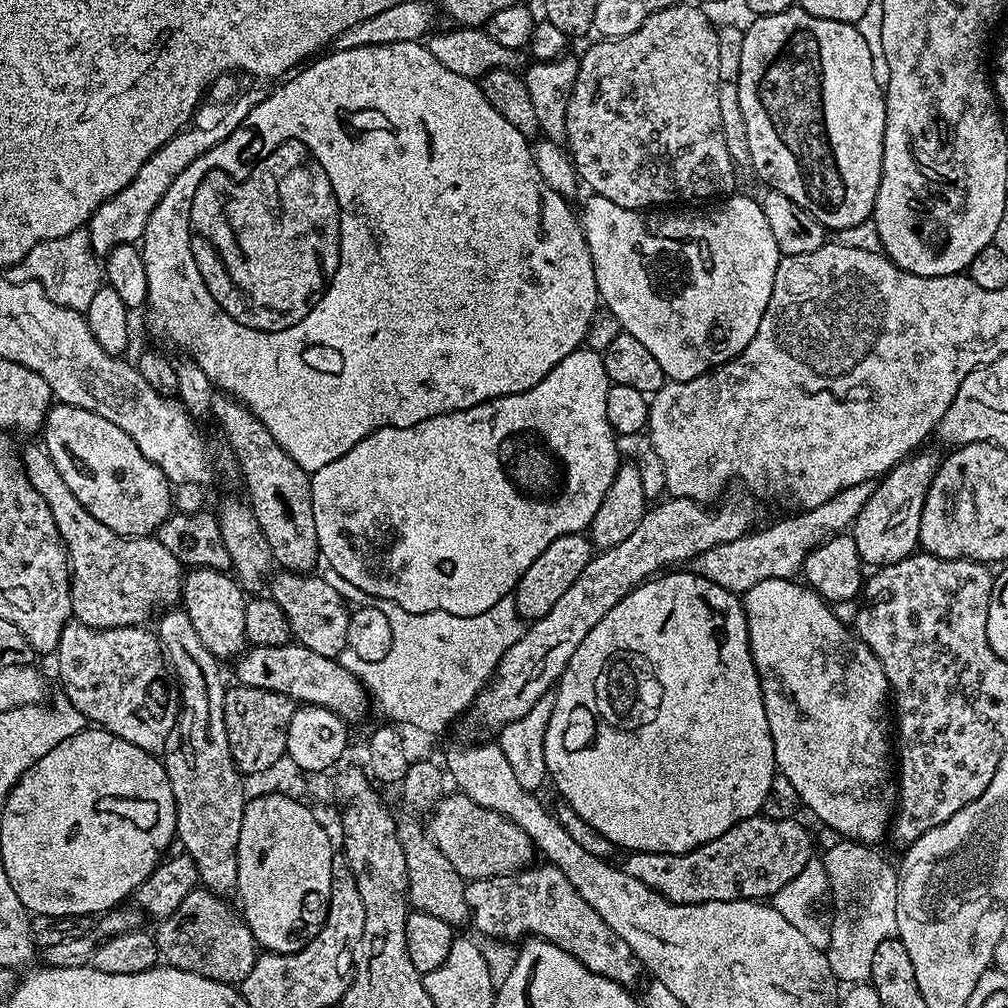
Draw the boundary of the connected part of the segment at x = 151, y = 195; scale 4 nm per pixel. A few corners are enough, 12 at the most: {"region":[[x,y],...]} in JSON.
{"region":[[261,93],[201,103],[86,225],[92,251],[136,244],[174,178],[238,130]]}

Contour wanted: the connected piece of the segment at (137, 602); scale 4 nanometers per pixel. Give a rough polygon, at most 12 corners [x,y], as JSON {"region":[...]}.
{"region":[[43,447],[22,463],[68,551],[72,616],[144,626],[186,572],[152,536],[119,536]]}

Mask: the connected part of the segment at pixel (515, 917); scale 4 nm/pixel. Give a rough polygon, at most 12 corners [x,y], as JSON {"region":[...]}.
{"region":[[547,862],[467,881],[488,936],[549,940],[632,986],[642,965]]}

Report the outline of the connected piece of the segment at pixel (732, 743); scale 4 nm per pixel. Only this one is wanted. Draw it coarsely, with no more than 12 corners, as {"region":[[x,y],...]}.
{"region":[[645,579],[570,658],[546,766],[628,852],[778,772],[741,597]]}

